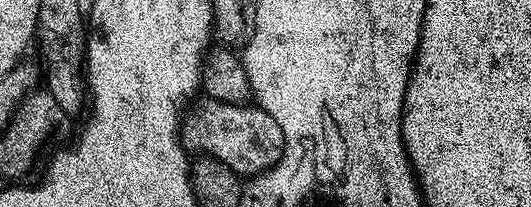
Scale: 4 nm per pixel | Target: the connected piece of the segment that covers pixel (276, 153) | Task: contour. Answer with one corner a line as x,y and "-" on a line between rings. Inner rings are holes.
203,101
185,115
180,127
180,141
183,146
195,146
202,150
198,152
220,160
220,164
239,176
255,176
277,164
285,151
285,136
280,130
280,124
266,110
258,104

